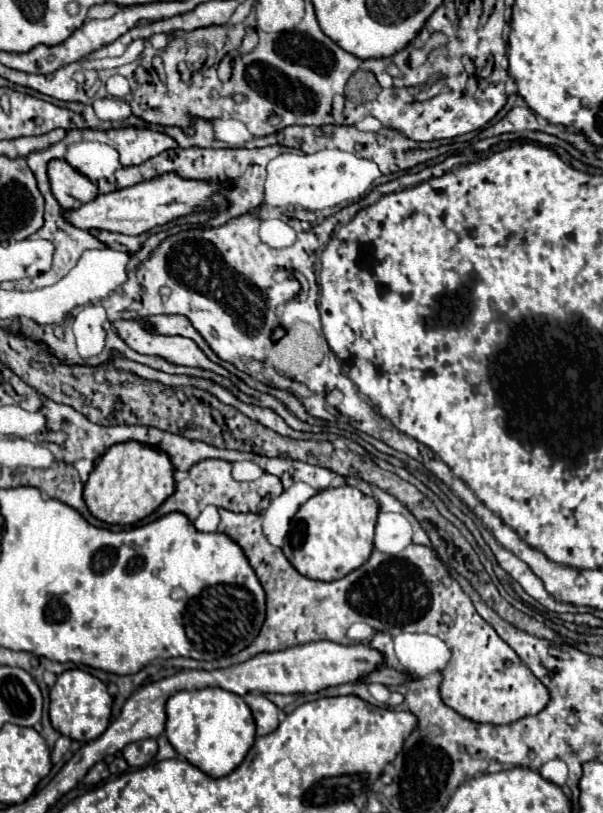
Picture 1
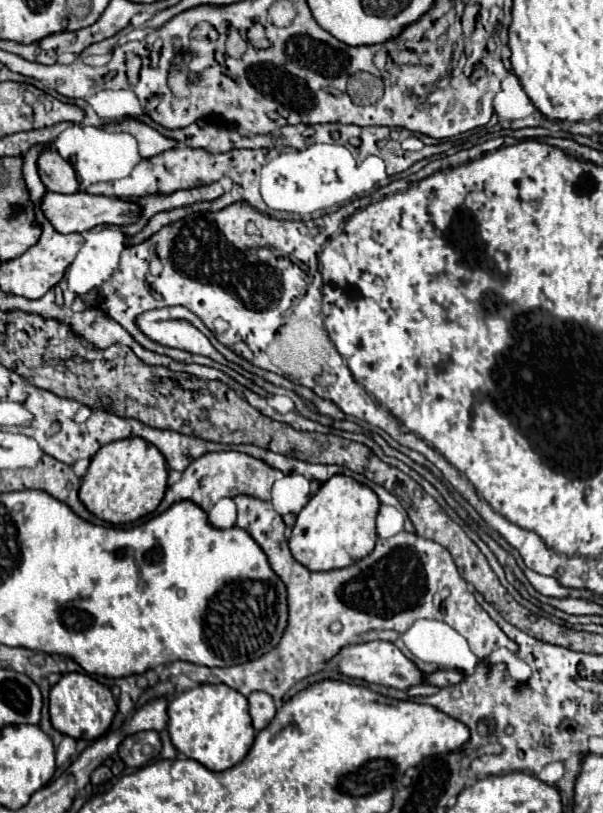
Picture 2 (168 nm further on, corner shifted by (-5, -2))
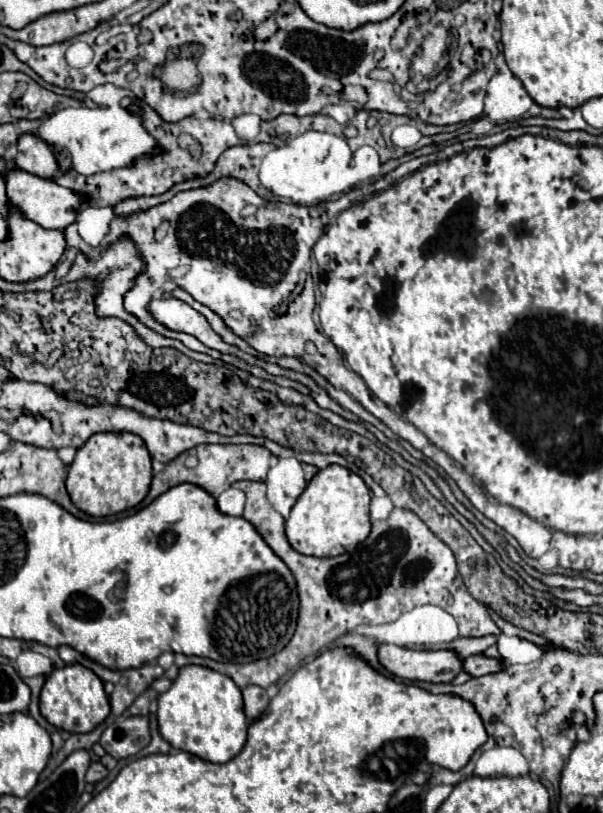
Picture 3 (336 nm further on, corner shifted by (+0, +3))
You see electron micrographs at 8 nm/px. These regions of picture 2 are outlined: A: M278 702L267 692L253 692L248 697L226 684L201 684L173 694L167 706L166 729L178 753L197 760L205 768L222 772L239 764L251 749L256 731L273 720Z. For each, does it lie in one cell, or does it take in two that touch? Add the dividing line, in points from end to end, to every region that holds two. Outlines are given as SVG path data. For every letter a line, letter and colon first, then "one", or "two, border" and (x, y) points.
A: two, border (247, 697), (248, 713), (252, 726), (256, 730)

